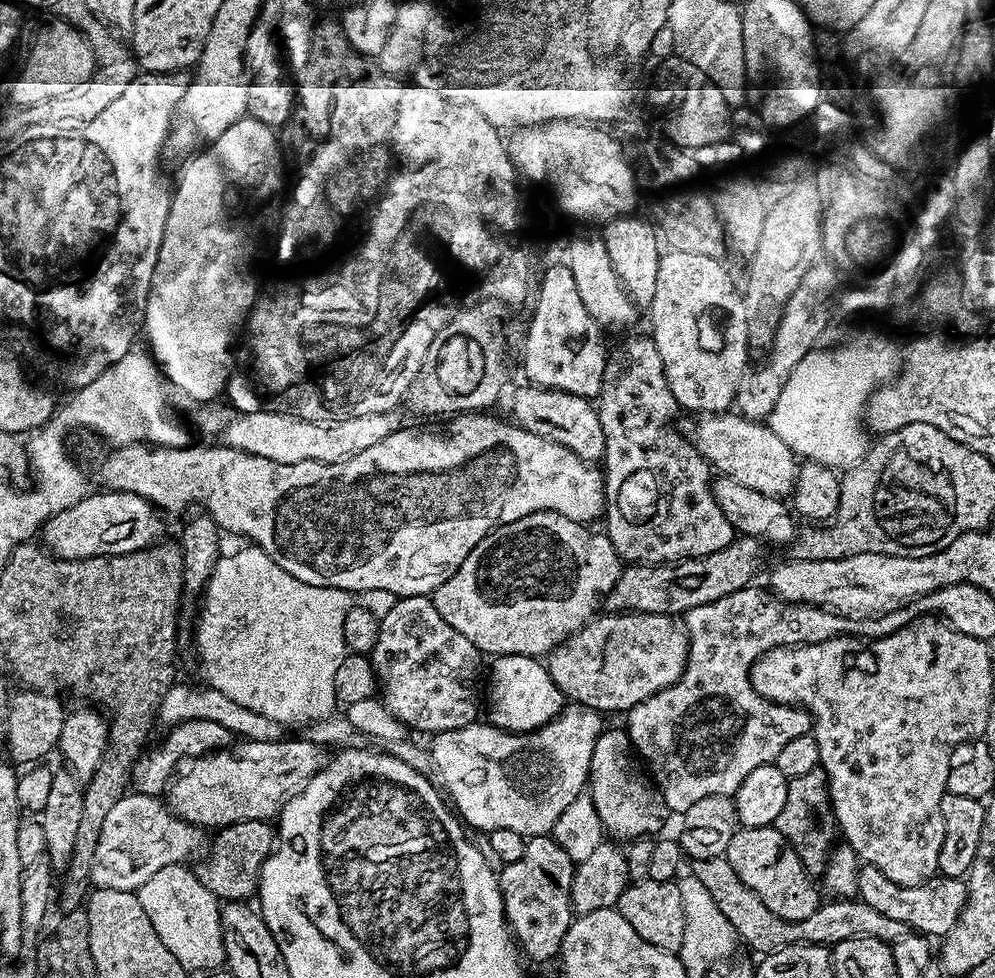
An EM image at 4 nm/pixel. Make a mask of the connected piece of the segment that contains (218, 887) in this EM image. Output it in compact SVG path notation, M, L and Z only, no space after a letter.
M251 820L228 824L213 836L216 837L213 840L211 837L208 857L194 868L198 882L202 882L202 886L206 886L206 890L210 890L210 894L214 894L221 902L251 901L260 887L260 866L276 847L277 829L267 820Z

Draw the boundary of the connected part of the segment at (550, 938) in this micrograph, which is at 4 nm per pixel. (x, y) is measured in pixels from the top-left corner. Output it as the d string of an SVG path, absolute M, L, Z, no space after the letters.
M546 835L527 837L526 850L522 850L522 858L518 858L518 862L503 865L498 873L500 893L504 899L504 919L527 959L529 956L532 960L548 960L559 953L562 942L566 938L566 930L574 919L570 898L573 871L574 863L570 856L551 835Z

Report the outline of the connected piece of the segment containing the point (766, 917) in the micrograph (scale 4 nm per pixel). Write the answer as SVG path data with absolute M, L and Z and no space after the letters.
M727 855L693 860L690 864L690 875L698 878L702 886L710 893L710 898L722 910L726 922L734 926L737 937L744 940L759 954L776 952L791 944L822 944L831 946L838 942L846 942L846 938L878 938L879 940L894 941L909 935L909 928L895 918L886 918L874 906L866 906L866 902L859 898L832 898L821 903L810 918L802 918L802 922L790 922L786 918L778 918L778 914L770 914L770 909L762 903L762 898L754 894L734 874L734 866L730 866Z

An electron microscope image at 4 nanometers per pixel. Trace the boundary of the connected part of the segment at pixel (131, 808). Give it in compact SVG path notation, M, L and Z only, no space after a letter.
M133 791L125 794L111 808L106 822L102 822L102 834L98 834L89 881L96 888L136 892L146 882L150 882L158 870L175 864L183 865L205 844L205 829L176 815L163 799Z

